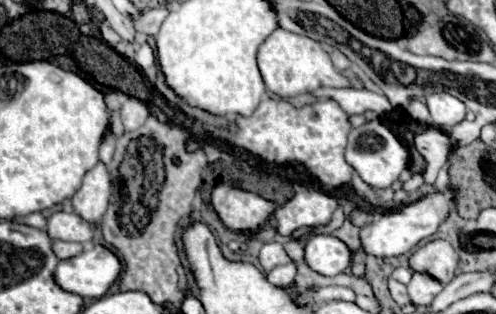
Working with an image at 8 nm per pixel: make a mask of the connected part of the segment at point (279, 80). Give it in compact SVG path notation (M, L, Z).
M284 29L272 31L266 37L266 41L260 45L258 69L260 69L260 75L266 83L266 87L282 99L310 93L318 87L354 87L342 73L338 73L334 69L330 55L320 47L318 41L304 37L304 35L284 31Z

